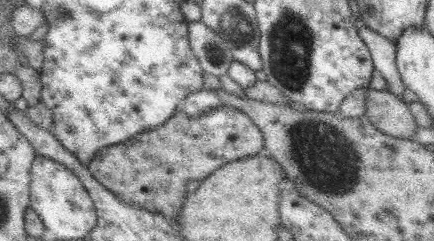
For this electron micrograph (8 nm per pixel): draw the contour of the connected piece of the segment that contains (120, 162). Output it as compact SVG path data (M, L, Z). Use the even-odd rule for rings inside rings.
M221 105L219 108L209 110L209 112L201 112L201 116L195 116L195 118L189 118L184 111L178 108L173 114L173 118L169 118L167 124L145 130L143 134L131 137L120 145L112 145L102 149L96 158L93 158L89 168L95 178L98 178L103 186L119 195L123 202L161 212L169 223L175 225L186 194L188 194L185 184L189 180L202 181L209 174L220 169L221 166L260 154L263 149L264 140L261 132L243 112L231 106Z

